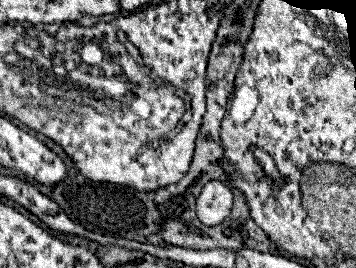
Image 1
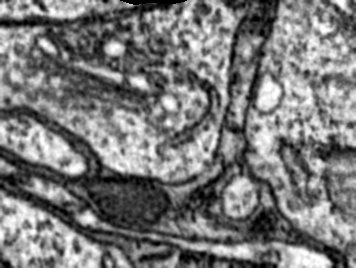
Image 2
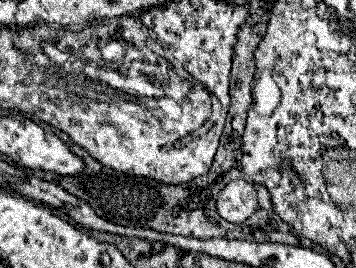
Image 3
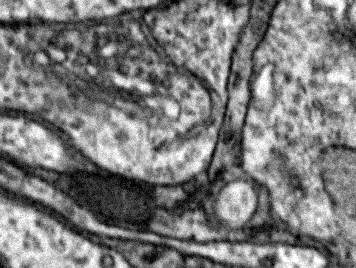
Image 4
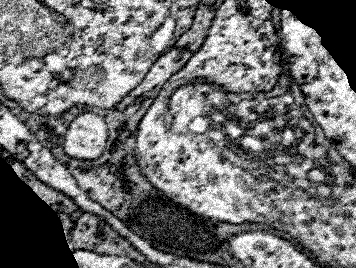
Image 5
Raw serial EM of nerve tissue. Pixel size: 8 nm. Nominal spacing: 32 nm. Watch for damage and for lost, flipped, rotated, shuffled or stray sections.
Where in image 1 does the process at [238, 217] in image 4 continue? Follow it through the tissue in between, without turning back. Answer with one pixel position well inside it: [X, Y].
[216, 201]

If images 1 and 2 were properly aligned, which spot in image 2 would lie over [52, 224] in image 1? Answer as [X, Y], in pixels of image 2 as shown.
[81, 219]

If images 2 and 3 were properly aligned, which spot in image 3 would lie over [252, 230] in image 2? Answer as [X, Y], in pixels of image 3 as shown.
[251, 230]

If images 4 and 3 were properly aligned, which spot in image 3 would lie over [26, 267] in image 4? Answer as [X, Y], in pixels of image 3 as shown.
[26, 263]

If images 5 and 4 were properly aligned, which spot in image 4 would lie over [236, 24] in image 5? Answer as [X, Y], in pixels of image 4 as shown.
[224, 18]

